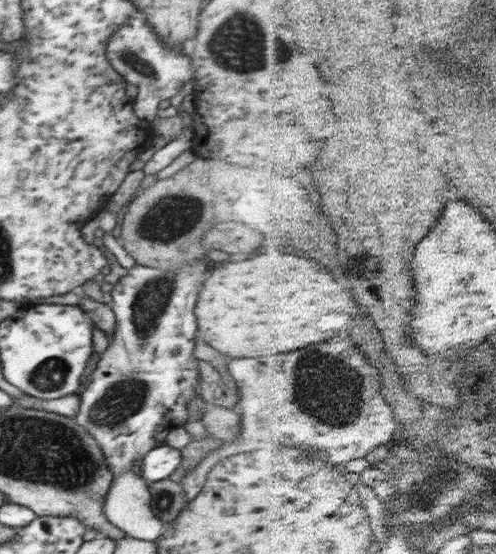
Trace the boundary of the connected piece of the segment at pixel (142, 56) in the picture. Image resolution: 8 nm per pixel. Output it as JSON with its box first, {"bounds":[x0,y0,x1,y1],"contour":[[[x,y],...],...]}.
{"bounds":[106,17,192,120],"contour":[[[131,17],[123,25],[119,25],[108,40],[106,56],[111,67],[126,79],[126,83],[132,83],[140,89],[134,111],[138,118],[150,120],[157,116],[161,101],[175,97],[179,89],[192,79],[192,59],[173,48],[166,49],[155,30],[145,23],[145,19]]]}

